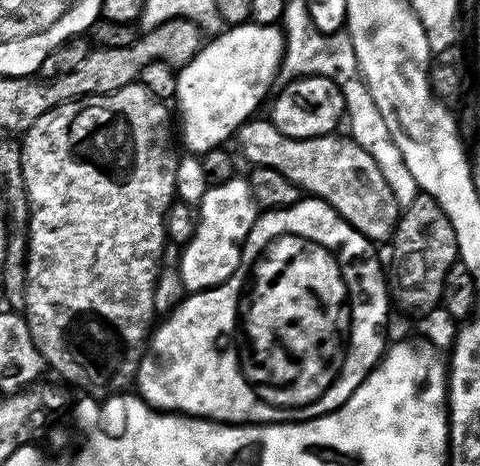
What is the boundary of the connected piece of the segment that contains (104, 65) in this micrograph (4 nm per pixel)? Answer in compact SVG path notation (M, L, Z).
M176 18L173 22L165 22L162 26L157 26L148 35L141 37L130 48L96 48L89 53L88 59L82 65L70 74L72 86L74 86L72 94L75 98L81 97L83 94L93 93L113 93L133 85L141 77L143 70L150 64L155 62L168 63L173 68L182 68L187 62L192 60L196 53L200 51L201 46L205 45L205 31L201 27L196 26L193 22L187 22L185 18Z

